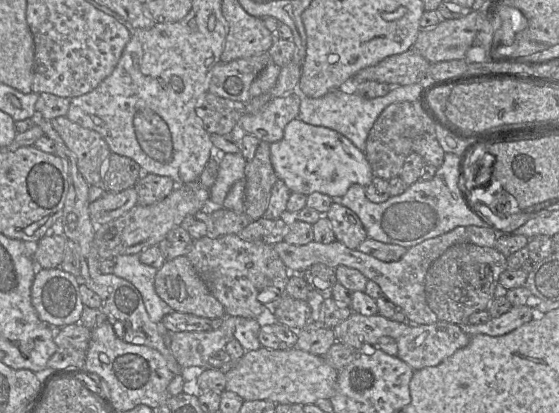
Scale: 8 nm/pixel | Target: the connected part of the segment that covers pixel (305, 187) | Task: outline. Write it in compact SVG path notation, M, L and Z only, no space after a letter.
M295 118L284 129L281 140L270 144L270 159L275 174L291 193L306 196L320 192L333 197L343 197L352 184L369 185L374 174L365 156L342 134L322 126L307 124Z

